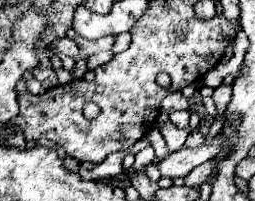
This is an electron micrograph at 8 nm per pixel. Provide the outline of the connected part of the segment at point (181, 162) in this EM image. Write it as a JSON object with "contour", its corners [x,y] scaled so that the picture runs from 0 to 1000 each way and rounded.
{"contour":[[[859,672],[835,682],[827,701],[765,731],[765,741],[702,741],[686,761],[671,761],[663,781],[647,781],[631,801],[631,881],[655,891],[686,891],[686,881],[725,881],[741,871],[773,821],[843,791],[843,751],[859,751]]]}

